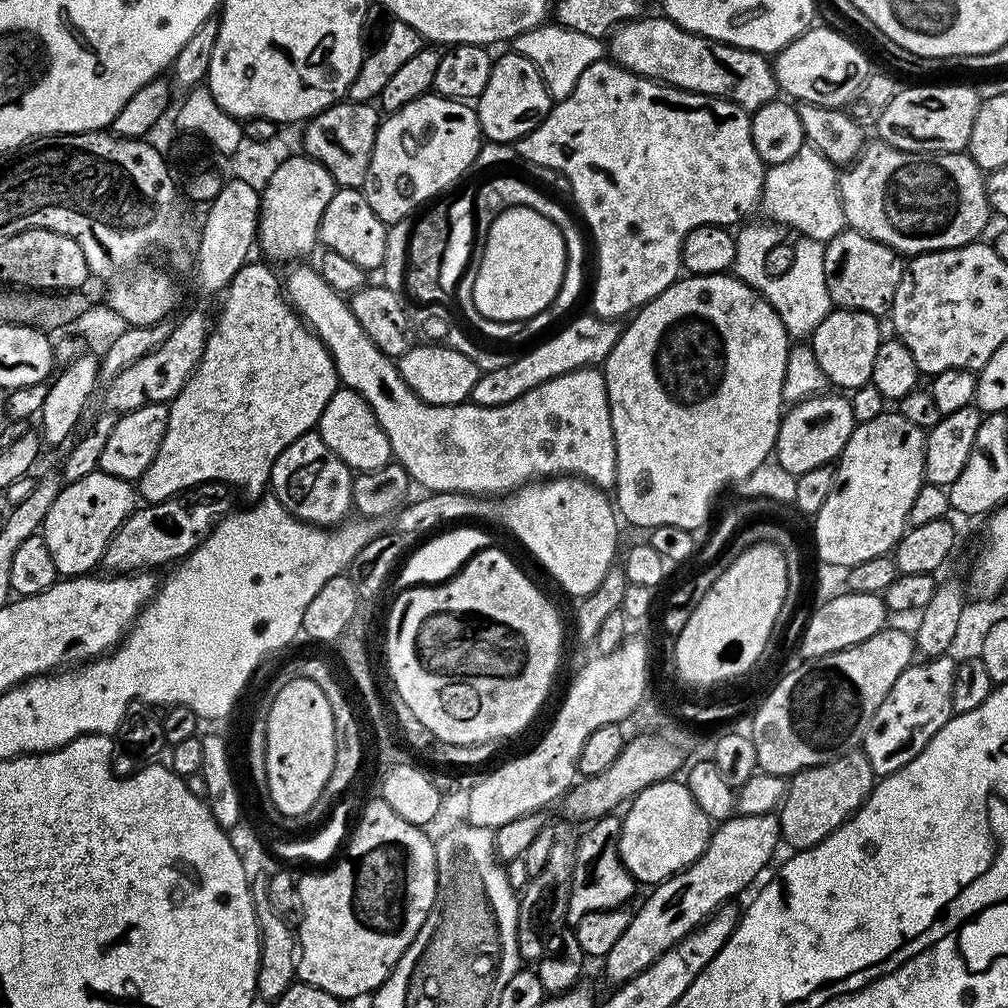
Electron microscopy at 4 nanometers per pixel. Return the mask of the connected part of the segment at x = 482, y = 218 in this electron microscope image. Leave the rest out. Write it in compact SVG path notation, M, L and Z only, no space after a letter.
M496 176L493 180L488 180L484 185L476 188L476 203L474 205L474 227L472 230L472 253L464 267L462 278L456 287L454 297L455 303L460 303L460 308L464 312L470 314L476 312L476 307L472 301L472 278L475 276L480 259L484 253L484 243L488 237L490 226L494 222L494 218L498 218L498 214L502 214L508 208L529 208L538 214L542 214L542 218L546 218L550 222L554 222L554 226L558 226L558 230L564 239L564 245L568 251L568 261L564 267L564 277L562 278L562 286L558 290L555 302L542 313L542 320L552 324L559 316L567 317L572 307L576 304L576 299L580 296L580 291L584 288L584 240L580 237L581 225L572 221L572 216L559 204L556 200L551 200L548 196L543 196L536 188L531 188L524 180L519 180L516 176Z

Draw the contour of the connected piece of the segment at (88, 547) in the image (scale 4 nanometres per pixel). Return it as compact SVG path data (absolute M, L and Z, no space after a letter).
M99 470L86 474L86 478L78 478L78 482L64 484L61 487L54 506L46 514L42 525L42 535L50 555L54 560L59 575L64 578L83 576L91 573L95 564L99 565L104 559L104 551L112 540L112 535L122 526L122 522L138 507L138 492L133 481L114 478Z

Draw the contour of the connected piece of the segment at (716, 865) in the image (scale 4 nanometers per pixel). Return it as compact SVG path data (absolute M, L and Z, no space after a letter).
M771 812L765 816L742 816L735 815L730 820L717 823L714 831L708 838L708 845L703 854L690 866L686 866L680 872L676 872L660 884L651 889L652 892L644 900L644 905L633 911L630 926L626 926L626 931L622 938L618 938L617 944L610 949L610 954L603 957L604 972L613 980L613 985L619 986L626 983L630 978L642 974L654 961L666 950L670 950L686 934L690 934L700 923L707 920L716 909L735 901L739 892L744 892L760 876L760 871L772 860L772 855L776 852L776 847L781 847L780 838L780 817L776 812Z

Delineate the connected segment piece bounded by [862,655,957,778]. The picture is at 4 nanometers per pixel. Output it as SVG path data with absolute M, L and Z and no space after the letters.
M951 655L933 656L920 662L924 664L909 664L902 674L898 674L898 682L890 686L890 694L882 698L882 706L878 706L874 718L870 718L870 726L866 726L866 734L862 738L864 757L876 771L877 777L883 778L902 770L906 762L918 758L926 742L930 742L930 738L934 738L934 734L938 734L938 730L942 730L942 726L952 719L957 665L957 661L952 659Z

